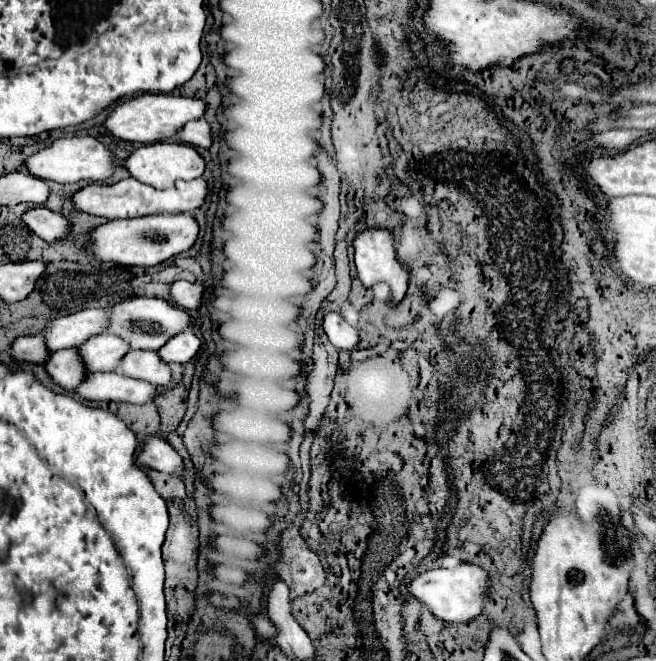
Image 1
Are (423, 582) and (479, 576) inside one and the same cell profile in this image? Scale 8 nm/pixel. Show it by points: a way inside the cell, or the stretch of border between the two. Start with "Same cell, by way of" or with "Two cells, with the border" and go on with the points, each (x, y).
Same cell, by way of (419, 588)

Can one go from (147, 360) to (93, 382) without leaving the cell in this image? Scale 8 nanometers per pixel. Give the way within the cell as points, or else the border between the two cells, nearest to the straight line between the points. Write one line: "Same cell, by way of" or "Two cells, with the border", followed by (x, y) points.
Two cells, with the border (117, 372), (121, 373), (122, 375), (125, 375), (126, 377), (139, 379), (155, 386)

